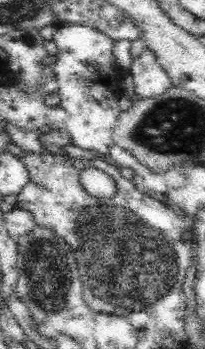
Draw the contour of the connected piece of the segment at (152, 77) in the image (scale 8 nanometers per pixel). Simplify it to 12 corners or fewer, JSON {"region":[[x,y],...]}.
{"region":[[144,50],[132,60],[129,75],[135,96],[148,100],[172,85]]}

